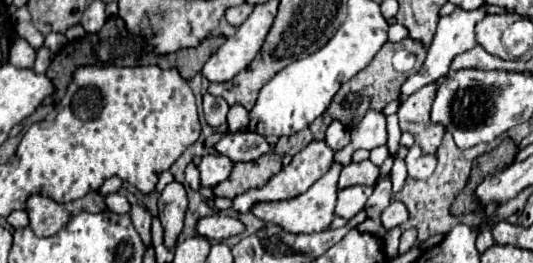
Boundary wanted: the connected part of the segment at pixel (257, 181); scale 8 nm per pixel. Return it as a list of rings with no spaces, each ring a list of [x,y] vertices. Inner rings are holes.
[[[274,151],[258,157],[250,163],[234,163],[234,169],[225,181],[216,185],[214,197],[236,197],[252,187],[262,187],[282,169],[282,157]]]

